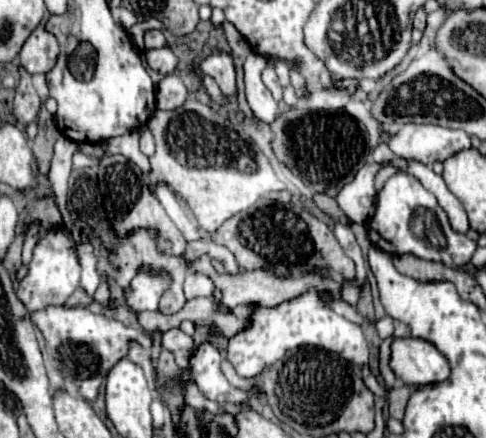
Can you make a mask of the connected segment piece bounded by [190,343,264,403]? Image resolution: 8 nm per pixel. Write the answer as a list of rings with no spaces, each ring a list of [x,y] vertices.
[[[210,343],[200,345],[198,351],[190,359],[190,373],[192,373],[198,389],[208,399],[218,401],[218,403],[226,403],[226,401],[230,401],[230,403],[242,403],[250,395],[256,395],[258,399],[264,397],[258,389],[242,391],[242,389],[232,387],[226,381],[224,373],[220,371],[220,363],[222,363],[220,351],[214,345],[210,345]]]

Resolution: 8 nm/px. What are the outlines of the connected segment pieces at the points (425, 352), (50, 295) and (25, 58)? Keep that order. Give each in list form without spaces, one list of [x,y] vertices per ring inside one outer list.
[[[398,337],[392,341],[390,351],[390,369],[406,385],[430,385],[450,375],[444,355],[424,339]]]
[[[50,229],[34,247],[30,271],[18,285],[18,299],[32,313],[48,305],[64,305],[66,299],[76,291],[80,281],[80,263],[76,243],[70,239],[66,229]]]
[[[42,25],[26,39],[20,51],[20,63],[28,73],[48,73],[56,65],[58,41]]]

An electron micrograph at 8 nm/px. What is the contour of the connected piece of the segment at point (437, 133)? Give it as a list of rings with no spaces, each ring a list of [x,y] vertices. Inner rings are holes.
[[[406,123],[388,145],[396,157],[432,165],[434,161],[444,161],[462,149],[470,149],[470,137],[460,129]]]

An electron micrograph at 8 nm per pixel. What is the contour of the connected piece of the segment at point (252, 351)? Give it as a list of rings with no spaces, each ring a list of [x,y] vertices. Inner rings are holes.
[[[308,289],[300,297],[284,301],[276,307],[254,307],[248,327],[230,337],[228,341],[228,361],[234,365],[240,377],[256,377],[266,367],[280,361],[286,351],[300,345],[314,345],[326,351],[338,353],[354,367],[362,369],[368,365],[368,343],[364,339],[362,327],[346,321],[330,309],[332,297],[322,295],[318,289]]]

